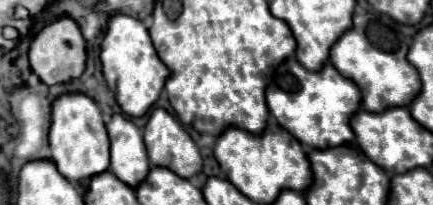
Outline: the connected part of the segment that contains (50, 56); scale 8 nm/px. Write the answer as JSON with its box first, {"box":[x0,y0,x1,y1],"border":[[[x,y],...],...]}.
{"box":[29,17,85,83],"border":[[[59,17],[53,23],[45,25],[31,41],[29,47],[29,63],[31,69],[37,73],[37,77],[47,83],[65,83],[71,79],[77,79],[85,69],[85,39],[79,31],[79,25],[71,17]]]}

